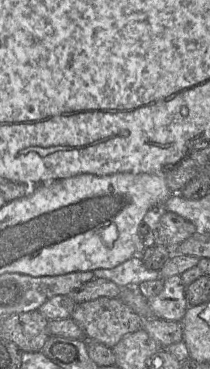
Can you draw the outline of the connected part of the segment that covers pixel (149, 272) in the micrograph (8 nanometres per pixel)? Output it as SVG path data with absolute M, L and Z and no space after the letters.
M135 255L127 261L111 269L94 270L94 278L110 280L119 287L137 287L145 281L159 279L159 270L147 268L141 255Z

